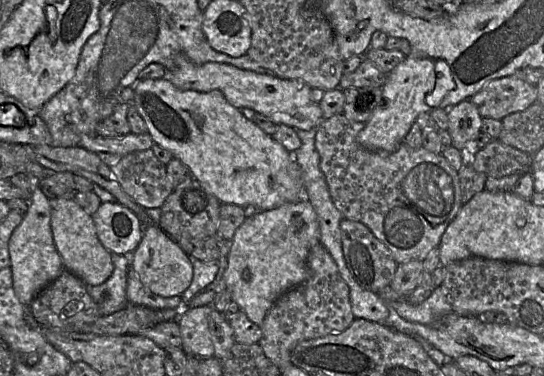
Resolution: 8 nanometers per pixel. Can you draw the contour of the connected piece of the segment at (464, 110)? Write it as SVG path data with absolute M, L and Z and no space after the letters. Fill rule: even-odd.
M464 100L454 106L447 106L449 127L447 131L453 146L463 152L471 149L478 139L482 126L482 117L477 107Z

